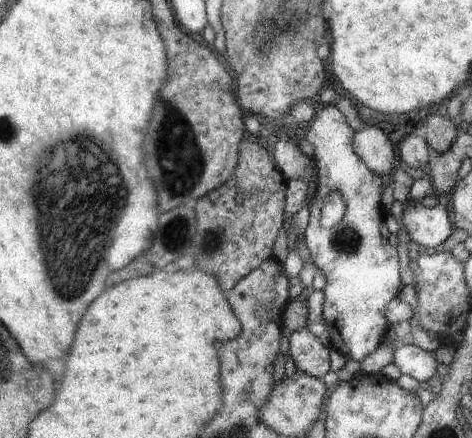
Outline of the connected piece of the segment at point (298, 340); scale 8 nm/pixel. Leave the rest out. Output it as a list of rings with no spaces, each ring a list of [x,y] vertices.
[[[307,328],[296,331],[288,341],[290,357],[297,371],[318,379],[330,373],[330,347],[326,347]]]

